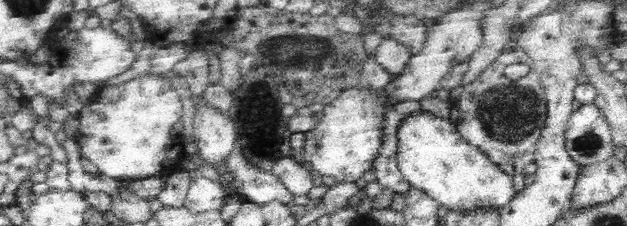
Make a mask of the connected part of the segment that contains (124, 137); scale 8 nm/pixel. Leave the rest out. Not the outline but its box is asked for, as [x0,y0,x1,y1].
[77,74,183,182]

